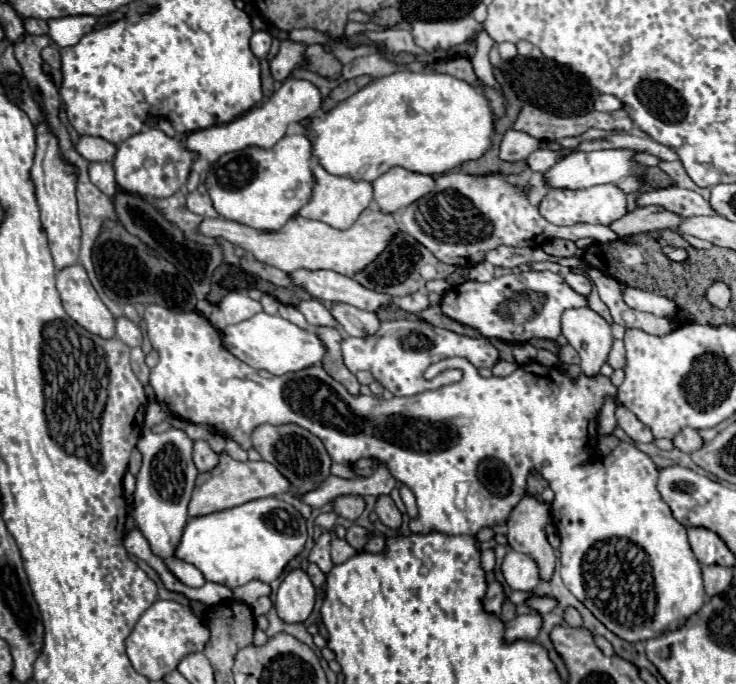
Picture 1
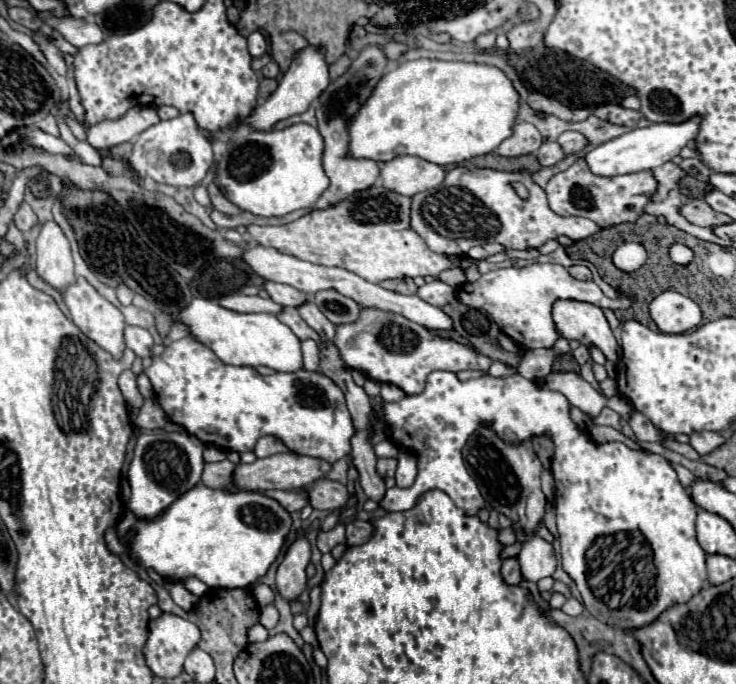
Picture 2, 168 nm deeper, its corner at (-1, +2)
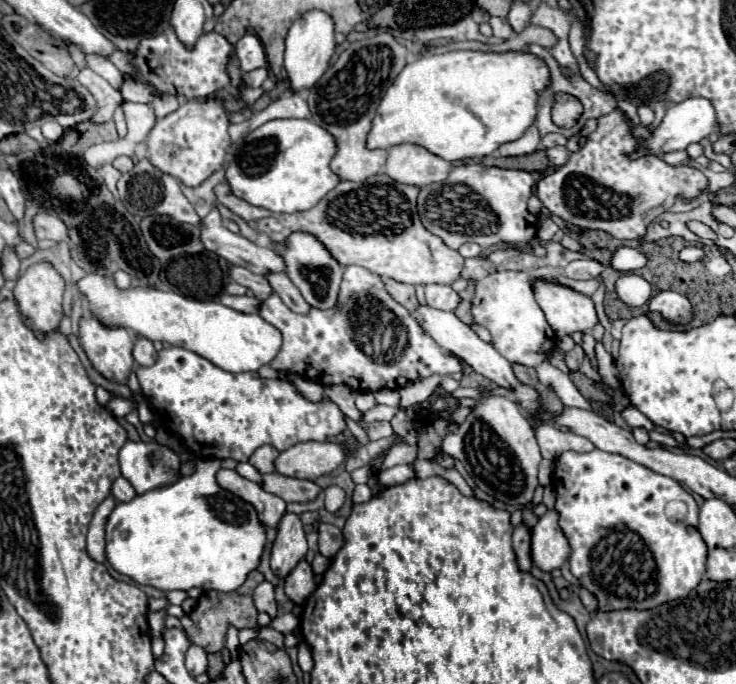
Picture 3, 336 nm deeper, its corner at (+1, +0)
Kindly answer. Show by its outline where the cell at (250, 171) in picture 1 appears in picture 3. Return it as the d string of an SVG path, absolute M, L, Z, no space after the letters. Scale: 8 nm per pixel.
M273 119L251 131L237 147L235 159L227 167L227 183L233 193L251 205L269 209L271 213L307 211L317 205L331 189L339 185L339 177L331 171L329 163L335 155L335 137L309 119Z

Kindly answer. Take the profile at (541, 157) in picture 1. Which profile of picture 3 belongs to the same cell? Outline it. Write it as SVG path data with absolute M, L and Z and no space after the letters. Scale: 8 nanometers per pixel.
M551 147L551 149L547 149L547 157L549 157L551 167L561 167L563 163L567 163L569 151L567 151L567 147Z

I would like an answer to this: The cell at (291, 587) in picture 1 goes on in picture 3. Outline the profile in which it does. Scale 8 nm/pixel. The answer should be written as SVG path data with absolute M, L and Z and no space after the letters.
M285 513L277 527L277 537L271 547L271 569L277 577L287 577L289 571L305 557L307 541L299 515Z

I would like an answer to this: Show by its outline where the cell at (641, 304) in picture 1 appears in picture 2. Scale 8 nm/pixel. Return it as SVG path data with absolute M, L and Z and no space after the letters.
M533 263L527 267L507 267L485 273L475 283L465 283L457 291L457 299L463 305L479 309L487 313L499 327L501 333L511 337L521 349L537 349L537 347L553 347L561 337L553 323L553 303L557 299L577 299L587 301L597 307L609 309L627 309L629 299L617 295L615 299L607 299L601 289L593 281L577 281L573 279L565 267L561 265L541 265Z

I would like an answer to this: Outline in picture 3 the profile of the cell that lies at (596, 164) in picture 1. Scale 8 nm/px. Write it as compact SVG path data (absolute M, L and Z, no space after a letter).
M691 97L691 99L685 99L683 103L673 103L667 109L667 115L661 121L661 125L651 133L651 137L647 137L645 141L639 143L641 145L641 153L663 155L667 151L685 149L689 143L701 141L703 137L709 137L709 133L713 131L715 123L717 123L717 117L715 117L715 109L713 109L713 105L711 105L709 99Z

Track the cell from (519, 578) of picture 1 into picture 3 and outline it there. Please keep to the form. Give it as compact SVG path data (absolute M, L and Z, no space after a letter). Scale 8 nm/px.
M547 509L543 517L539 517L535 529L533 529L533 535L531 535L531 557L533 557L533 563L543 569L543 571L553 571L553 569L559 569L567 559L569 559L569 553L571 553L571 547L567 543L567 537L563 535L561 527L559 527L559 513L555 509Z

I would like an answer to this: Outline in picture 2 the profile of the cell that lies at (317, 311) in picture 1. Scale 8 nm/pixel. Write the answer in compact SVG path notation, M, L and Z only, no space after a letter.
M267 281L263 285L263 289L269 293L269 297L283 305L283 307L301 307L305 301L311 301L311 297L299 289L293 289L289 285L281 285L281 283L273 283L273 281Z

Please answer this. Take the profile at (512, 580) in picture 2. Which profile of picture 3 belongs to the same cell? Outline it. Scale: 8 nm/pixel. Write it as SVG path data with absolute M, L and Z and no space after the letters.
M519 523L513 531L513 549L517 553L519 567L523 571L529 571L533 567L533 563L531 563L531 529L525 523Z

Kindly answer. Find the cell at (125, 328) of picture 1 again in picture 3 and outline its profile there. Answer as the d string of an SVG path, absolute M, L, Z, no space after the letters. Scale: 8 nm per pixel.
M137 337L135 339L135 349L133 349L133 357L139 365L143 367L151 367L151 363L155 363L157 359L157 351L153 347L153 343L145 337Z

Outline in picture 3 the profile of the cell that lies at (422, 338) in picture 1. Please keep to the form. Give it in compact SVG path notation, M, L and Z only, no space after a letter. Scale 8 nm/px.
M349 265L345 267L341 291L339 291L339 303L331 307L331 311L319 311L317 307L311 307L305 315L293 313L279 295L271 293L259 307L261 319L277 327L283 335L283 345L277 353L277 357L269 363L275 371L293 371L301 377L313 379L321 385L345 385L353 391L379 391L383 387L387 389L399 389L407 383L419 379L419 377L431 377L435 373L447 375L447 373L459 373L461 361L451 355L443 353L441 347L421 329L417 319L391 295L387 293L383 281L379 275L359 267Z

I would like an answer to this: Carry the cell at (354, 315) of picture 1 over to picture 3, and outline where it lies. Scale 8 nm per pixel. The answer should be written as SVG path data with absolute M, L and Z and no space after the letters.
M295 231L283 243L271 243L271 249L285 261L287 277L295 283L295 287L301 291L303 299L311 307L329 309L337 305L337 293L339 293L343 267L335 261L335 257L327 251L327 247L323 247L323 243L315 239L315 235Z

